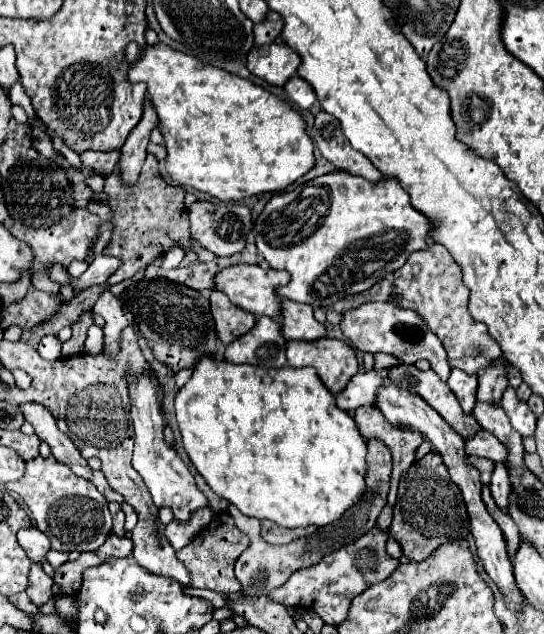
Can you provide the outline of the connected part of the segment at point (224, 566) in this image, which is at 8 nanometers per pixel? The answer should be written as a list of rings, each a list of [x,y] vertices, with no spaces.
[[[222,512],[222,516],[218,514],[208,524],[208,528],[200,532],[188,546],[178,550],[176,556],[190,570],[194,588],[208,588],[214,592],[240,592],[240,584],[236,584],[234,576],[234,562],[246,548],[248,548],[248,536],[236,528],[228,512]]]

